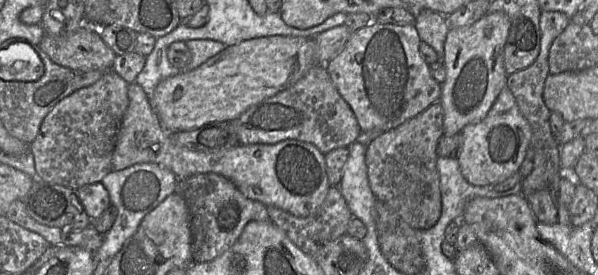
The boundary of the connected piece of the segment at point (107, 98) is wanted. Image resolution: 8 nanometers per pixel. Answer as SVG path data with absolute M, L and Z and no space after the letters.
M110 69L93 85L73 92L54 106L42 121L37 137L29 144L41 180L76 191L84 185L102 182L113 171L112 156L116 139L129 104L128 86L123 78Z

